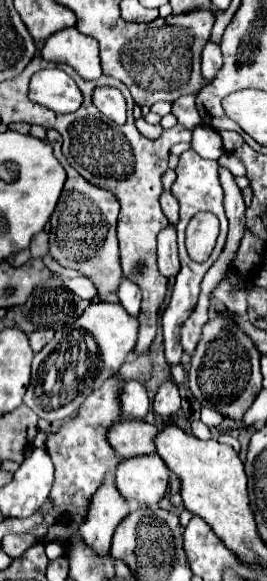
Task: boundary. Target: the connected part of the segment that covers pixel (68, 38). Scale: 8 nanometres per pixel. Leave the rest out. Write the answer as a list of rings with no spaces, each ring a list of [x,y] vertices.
[[[76,27],[56,31],[42,47],[42,57],[52,63],[70,65],[82,79],[98,79],[102,75],[98,41],[82,35]]]

